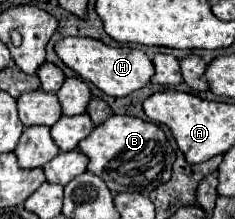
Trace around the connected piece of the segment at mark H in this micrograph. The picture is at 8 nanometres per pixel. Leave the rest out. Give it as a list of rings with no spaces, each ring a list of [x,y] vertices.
[[[64,37],[54,45],[60,61],[74,69],[82,79],[94,83],[102,93],[110,97],[126,97],[142,89],[154,75],[154,65],[142,49],[136,47],[108,47],[90,37]]]

